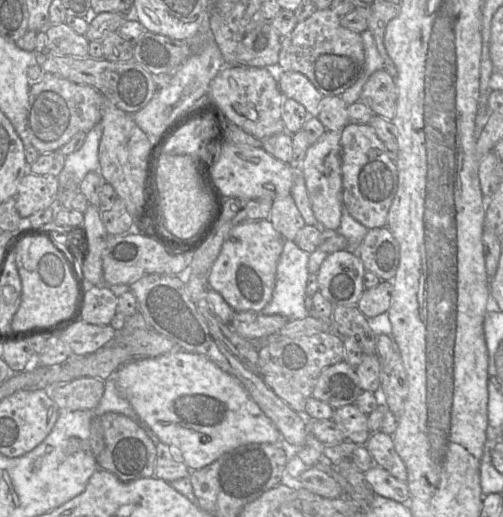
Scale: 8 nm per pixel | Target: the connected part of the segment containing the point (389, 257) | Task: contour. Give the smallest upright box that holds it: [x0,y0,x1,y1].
[357,227,400,280]

